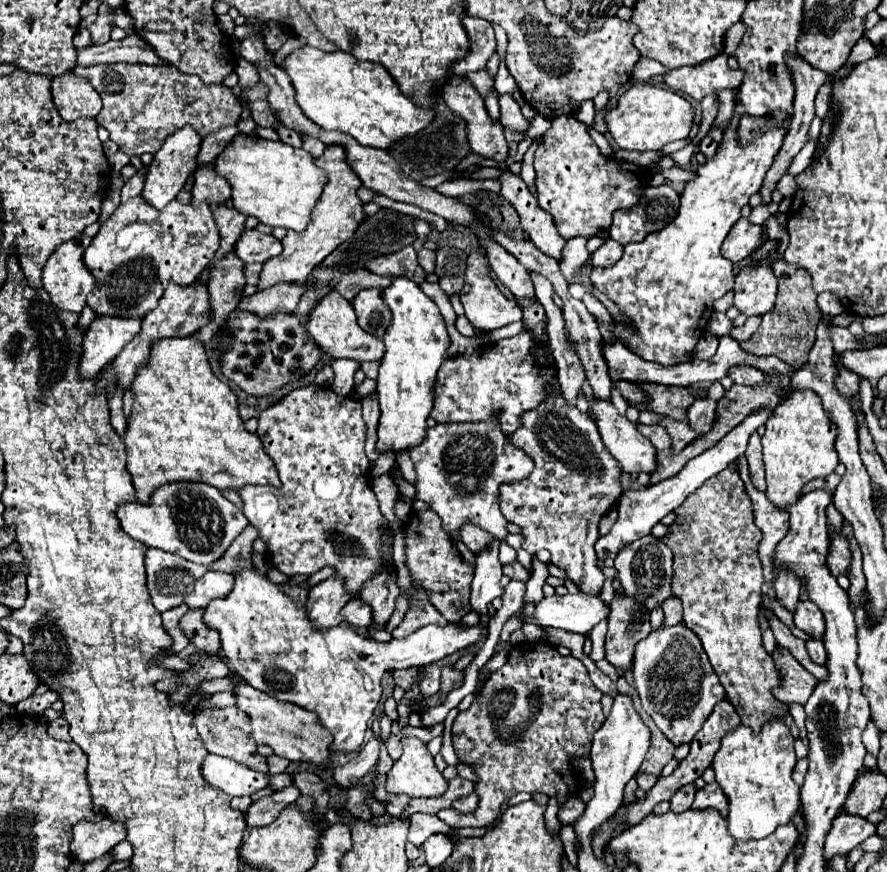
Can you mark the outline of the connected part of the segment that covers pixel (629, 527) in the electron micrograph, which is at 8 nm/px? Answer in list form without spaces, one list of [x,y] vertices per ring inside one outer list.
[[[757,410],[757,414],[749,414],[747,420],[743,420],[739,426],[735,426],[723,440],[719,440],[715,446],[711,446],[709,450],[705,450],[703,454],[699,454],[697,458],[693,458],[691,462],[687,462],[687,466],[673,478],[663,480],[655,486],[649,488],[641,488],[641,490],[625,490],[621,500],[619,500],[619,518],[615,522],[615,526],[609,530],[609,534],[599,536],[599,540],[595,542],[595,552],[599,560],[605,558],[615,558],[619,554],[621,548],[629,546],[631,542],[635,542],[637,538],[643,538],[651,532],[651,528],[663,518],[667,516],[671,510],[675,510],[677,506],[681,506],[685,502],[685,498],[695,492],[699,486],[703,486],[711,476],[719,474],[721,470],[725,470],[731,462],[737,460],[737,456],[741,456],[747,448],[747,440],[751,436],[751,432],[755,432],[761,424],[765,424],[771,416],[771,410]]]

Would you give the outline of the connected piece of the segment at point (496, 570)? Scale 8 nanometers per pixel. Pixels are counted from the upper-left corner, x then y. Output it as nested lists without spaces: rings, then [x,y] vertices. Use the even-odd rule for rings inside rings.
[[[493,538],[479,554],[475,554],[475,578],[471,584],[471,606],[479,614],[487,612],[489,602],[503,596],[499,580],[503,576],[499,562],[499,540]]]

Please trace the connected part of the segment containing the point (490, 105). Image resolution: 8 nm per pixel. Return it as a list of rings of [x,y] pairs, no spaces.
[[[491,90],[483,100],[485,100],[487,114],[491,114],[491,120],[499,122],[499,94],[497,94],[497,90]]]

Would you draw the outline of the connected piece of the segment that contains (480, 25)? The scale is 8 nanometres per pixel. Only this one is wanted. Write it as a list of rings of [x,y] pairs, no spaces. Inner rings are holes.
[[[465,16],[463,28],[467,30],[467,36],[469,36],[469,52],[467,52],[467,58],[459,58],[459,62],[455,62],[455,66],[451,66],[451,72],[459,74],[459,76],[485,68],[485,64],[489,62],[489,58],[497,46],[491,22]]]

